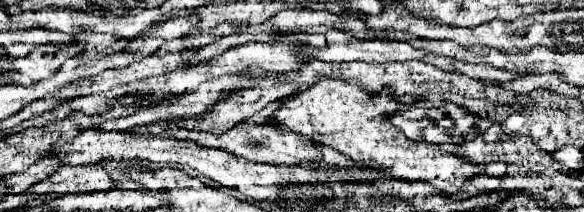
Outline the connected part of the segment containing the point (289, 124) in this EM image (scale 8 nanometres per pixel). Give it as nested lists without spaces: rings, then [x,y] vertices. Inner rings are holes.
[[[322,78],[312,88],[298,92],[292,98],[278,100],[274,118],[268,124],[274,126],[278,132],[296,132],[306,136],[308,140],[330,146],[352,158],[356,164],[372,166],[384,174],[392,174],[392,178],[396,180],[428,182],[434,188],[446,190],[450,194],[458,192],[464,180],[480,174],[478,166],[450,154],[448,150],[442,150],[428,142],[414,142],[406,138],[398,128],[388,122],[388,114],[396,110],[398,106],[394,102],[392,88],[382,90],[378,96],[370,96],[358,82]]]

